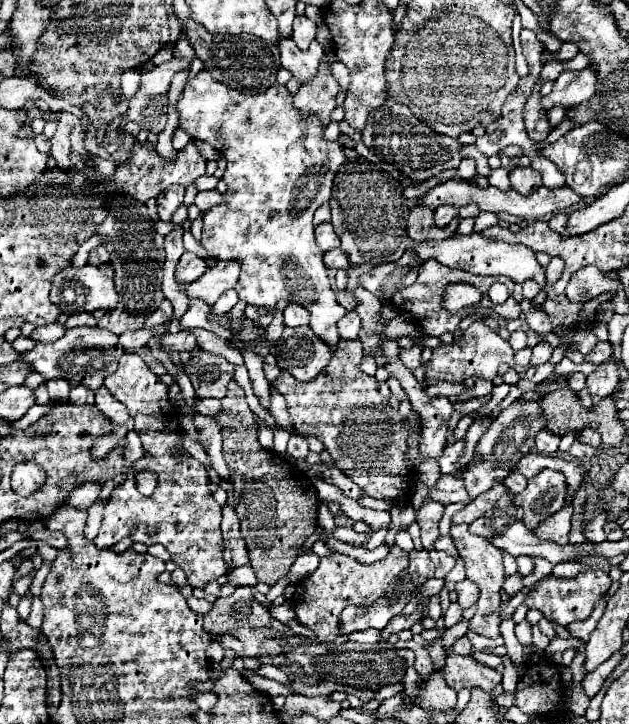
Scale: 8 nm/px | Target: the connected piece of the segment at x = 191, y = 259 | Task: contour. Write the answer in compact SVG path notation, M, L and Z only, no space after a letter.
M186 251L186 253L180 257L180 261L178 261L176 277L178 277L180 281L192 283L192 281L196 281L206 269L208 269L206 259L202 259L202 257L198 257L198 255Z

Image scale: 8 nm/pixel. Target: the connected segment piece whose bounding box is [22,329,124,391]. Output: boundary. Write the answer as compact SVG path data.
M68 329L66 335L54 343L36 343L34 349L26 351L22 355L22 361L30 363L34 371L38 371L42 377L46 379L68 379L70 383L82 383L90 389L98 389L102 385L102 381L112 375L118 367L118 359L124 353L124 349L120 345L112 345L112 347L102 347L102 349L86 349L84 343L88 343L86 339L86 329Z

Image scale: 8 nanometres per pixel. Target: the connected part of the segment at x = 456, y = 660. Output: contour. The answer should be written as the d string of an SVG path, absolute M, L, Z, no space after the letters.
M450 651L442 673L446 677L446 683L450 683L450 687L454 687L456 691L460 687L482 687L484 691L492 691L496 685L502 683L502 673L498 673L496 669L476 663L470 655L456 655Z

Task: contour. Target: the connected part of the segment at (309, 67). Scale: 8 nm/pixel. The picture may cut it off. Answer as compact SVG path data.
M292 37L278 39L276 45L278 45L280 55L282 55L282 67L292 71L292 75L300 83L306 83L306 81L310 81L316 75L318 63L320 63L320 59L324 55L324 47L316 39L313 40L307 51L300 51Z

